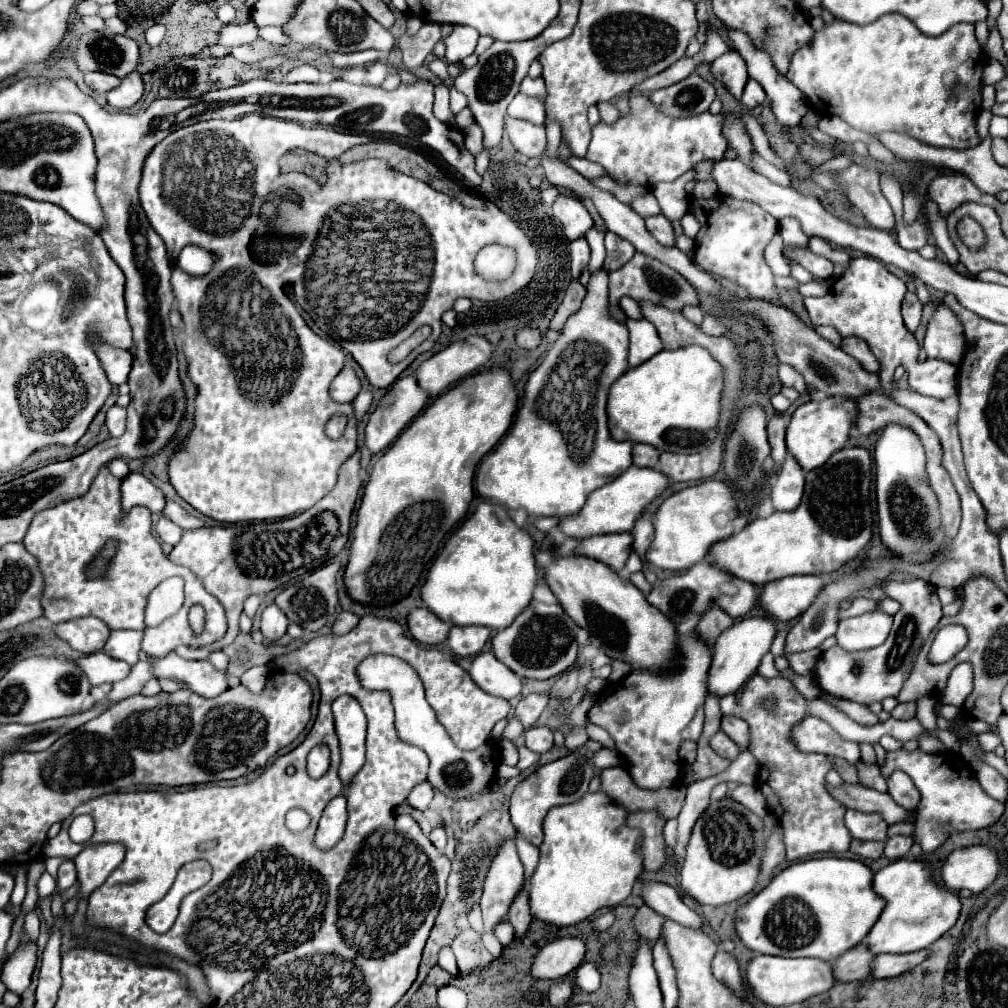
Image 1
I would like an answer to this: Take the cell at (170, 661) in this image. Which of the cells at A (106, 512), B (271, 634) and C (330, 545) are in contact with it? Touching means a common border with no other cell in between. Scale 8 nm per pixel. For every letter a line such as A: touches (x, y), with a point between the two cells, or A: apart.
A: touches (163, 656)
B: apart
C: touches (189, 658)

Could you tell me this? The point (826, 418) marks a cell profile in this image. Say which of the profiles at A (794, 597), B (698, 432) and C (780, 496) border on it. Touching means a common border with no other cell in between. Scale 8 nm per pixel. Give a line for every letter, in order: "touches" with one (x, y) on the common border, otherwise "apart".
A: apart
B: apart
C: touches (797, 462)

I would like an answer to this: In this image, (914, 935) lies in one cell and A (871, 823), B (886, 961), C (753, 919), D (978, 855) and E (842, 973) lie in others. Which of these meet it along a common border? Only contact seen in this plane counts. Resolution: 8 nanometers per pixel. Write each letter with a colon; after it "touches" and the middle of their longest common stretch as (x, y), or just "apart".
A: apart
B: touches (902, 953)
C: touches (883, 908)
D: touches (948, 888)
E: touches (869, 948)

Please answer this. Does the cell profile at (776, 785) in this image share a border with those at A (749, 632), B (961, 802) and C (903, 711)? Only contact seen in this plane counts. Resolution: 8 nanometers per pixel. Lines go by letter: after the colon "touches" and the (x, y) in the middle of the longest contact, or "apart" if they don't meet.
A: touches (745, 683)
B: touches (931, 753)
C: touches (903, 719)

